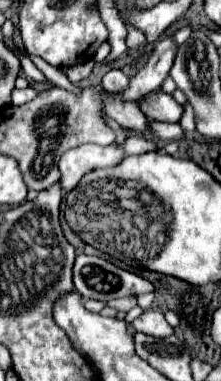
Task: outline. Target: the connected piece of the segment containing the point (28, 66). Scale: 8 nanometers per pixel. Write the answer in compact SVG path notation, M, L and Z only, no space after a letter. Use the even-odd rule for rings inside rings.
M19 56L21 69L26 77L33 82L45 83L51 85L43 73L34 65L34 63L27 57Z

